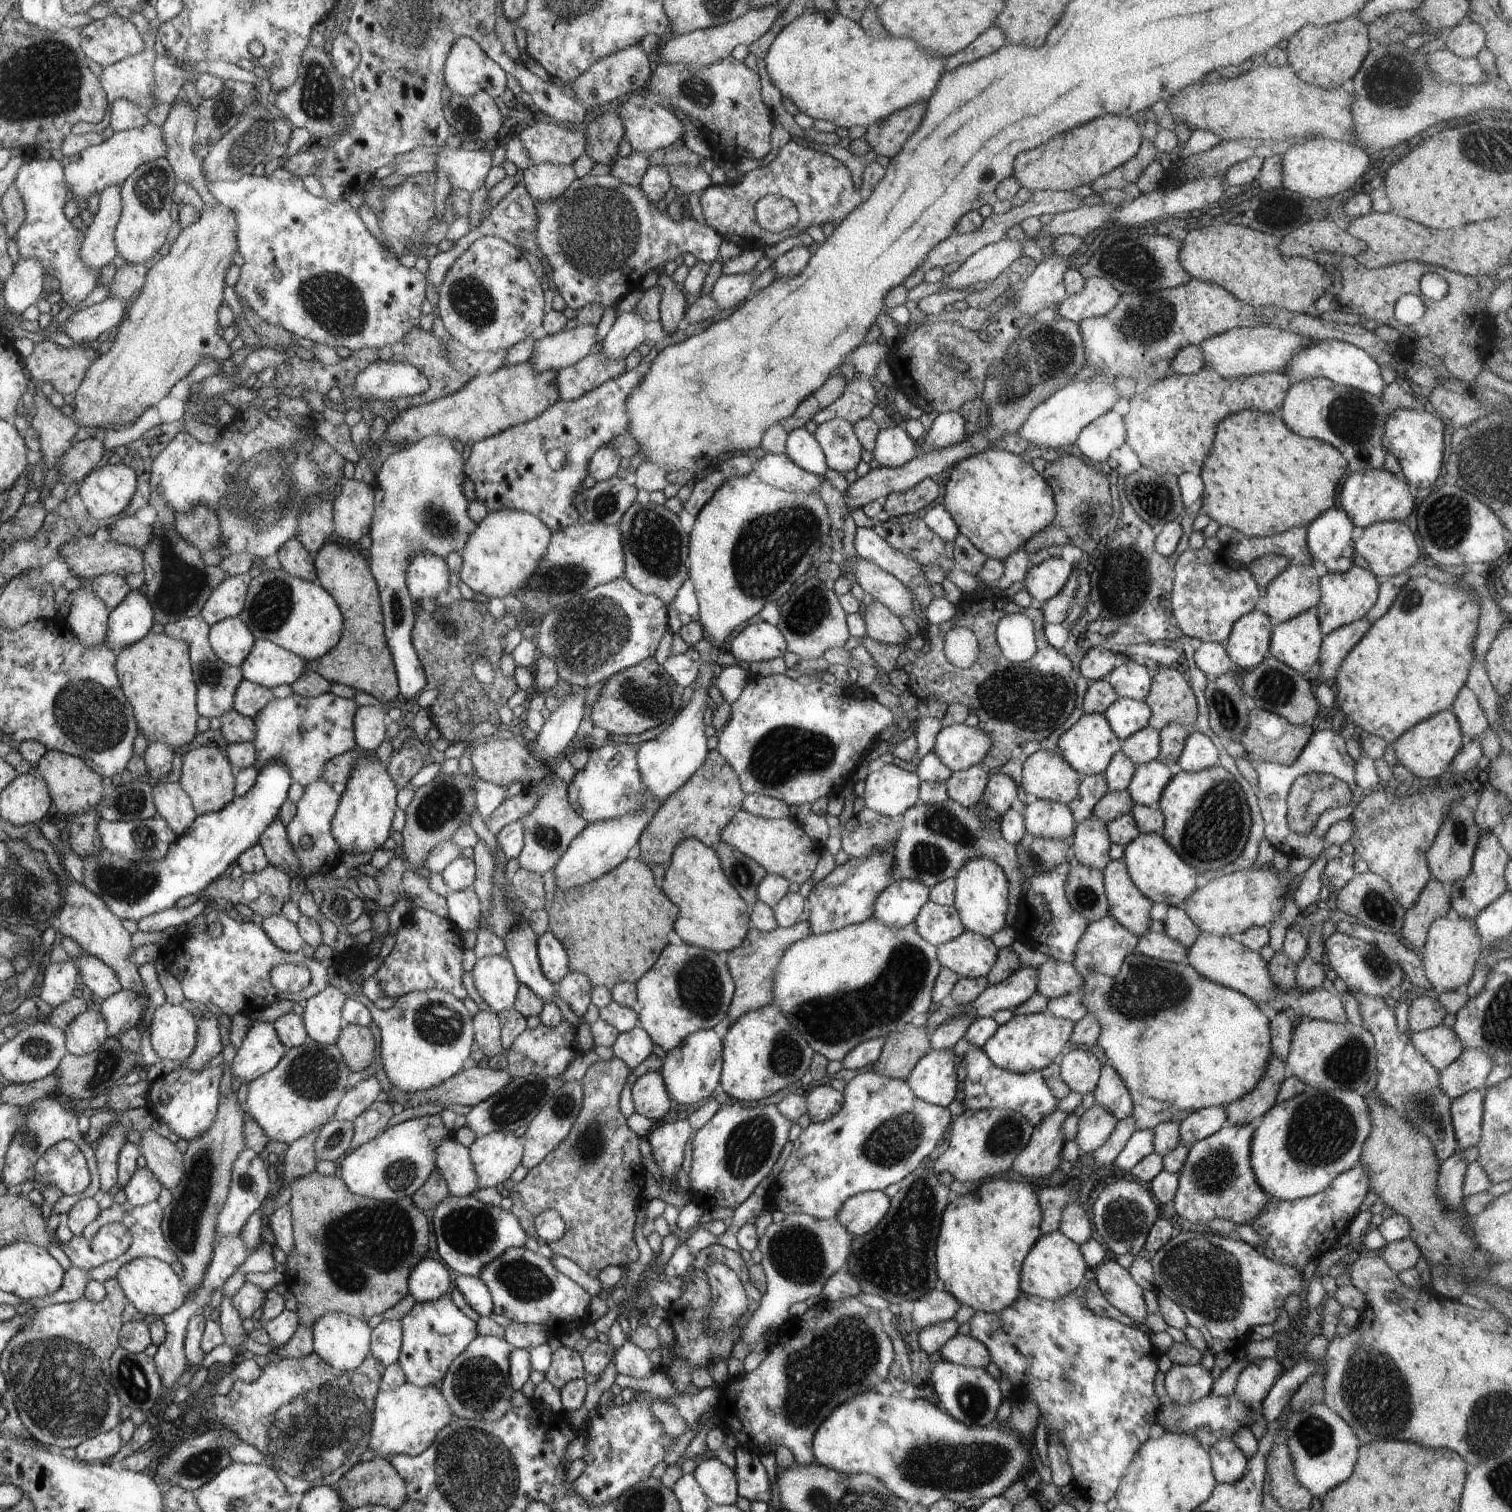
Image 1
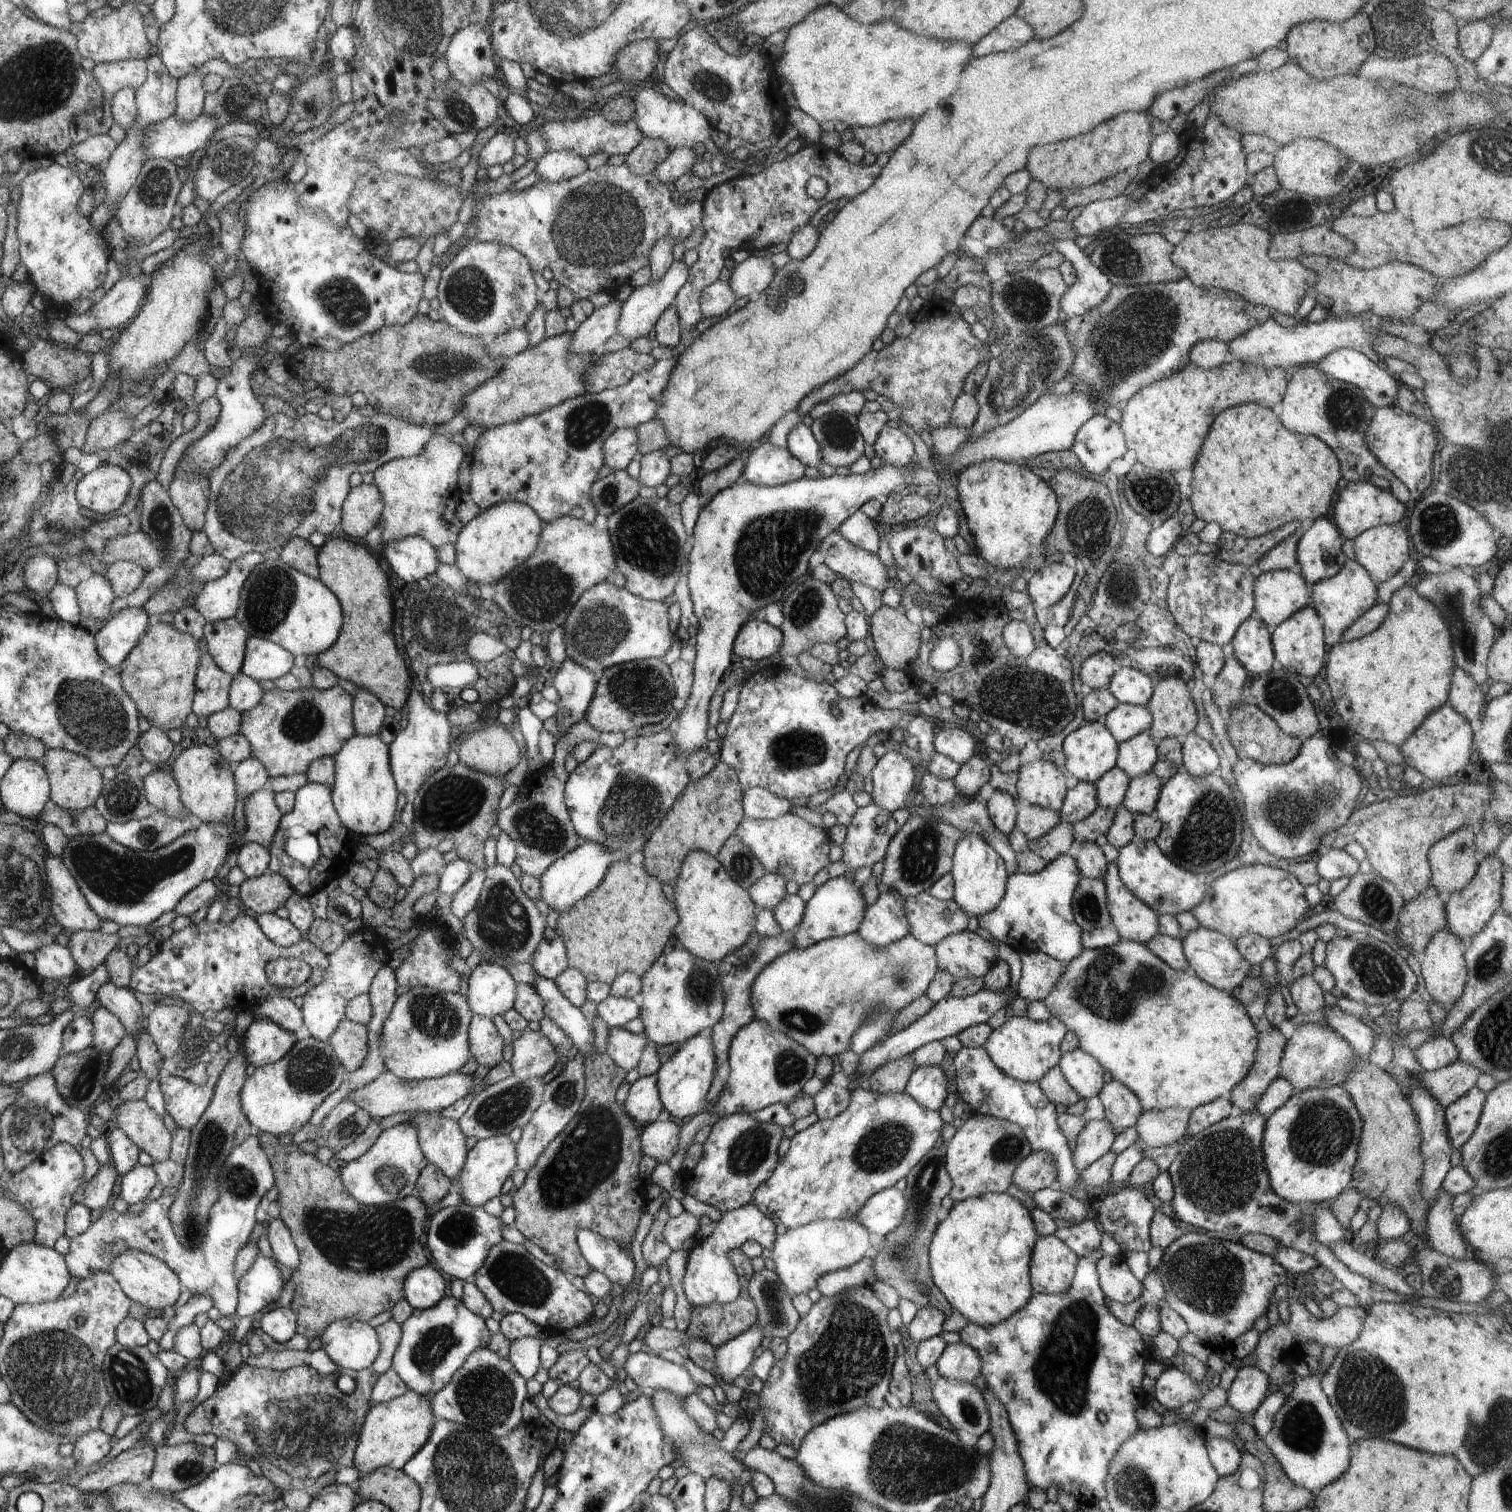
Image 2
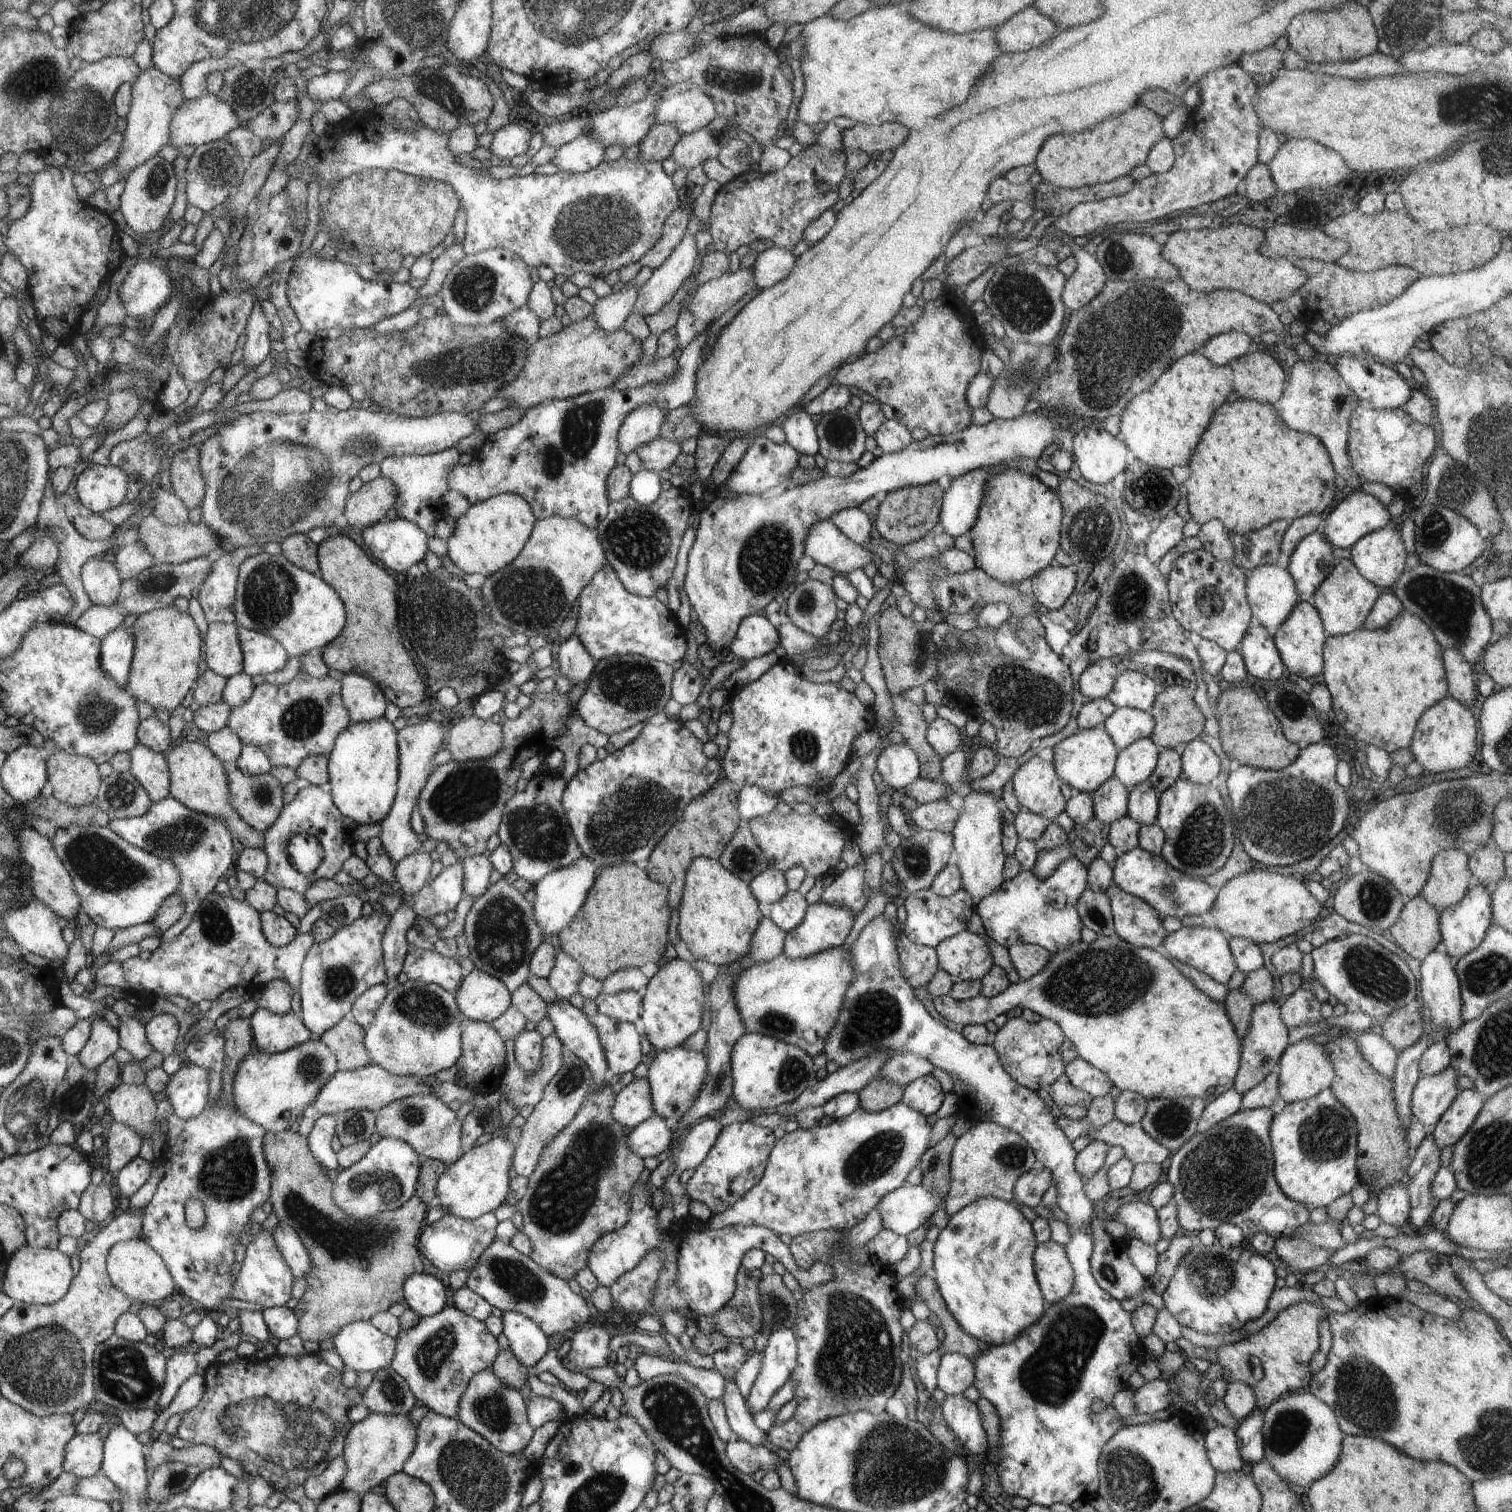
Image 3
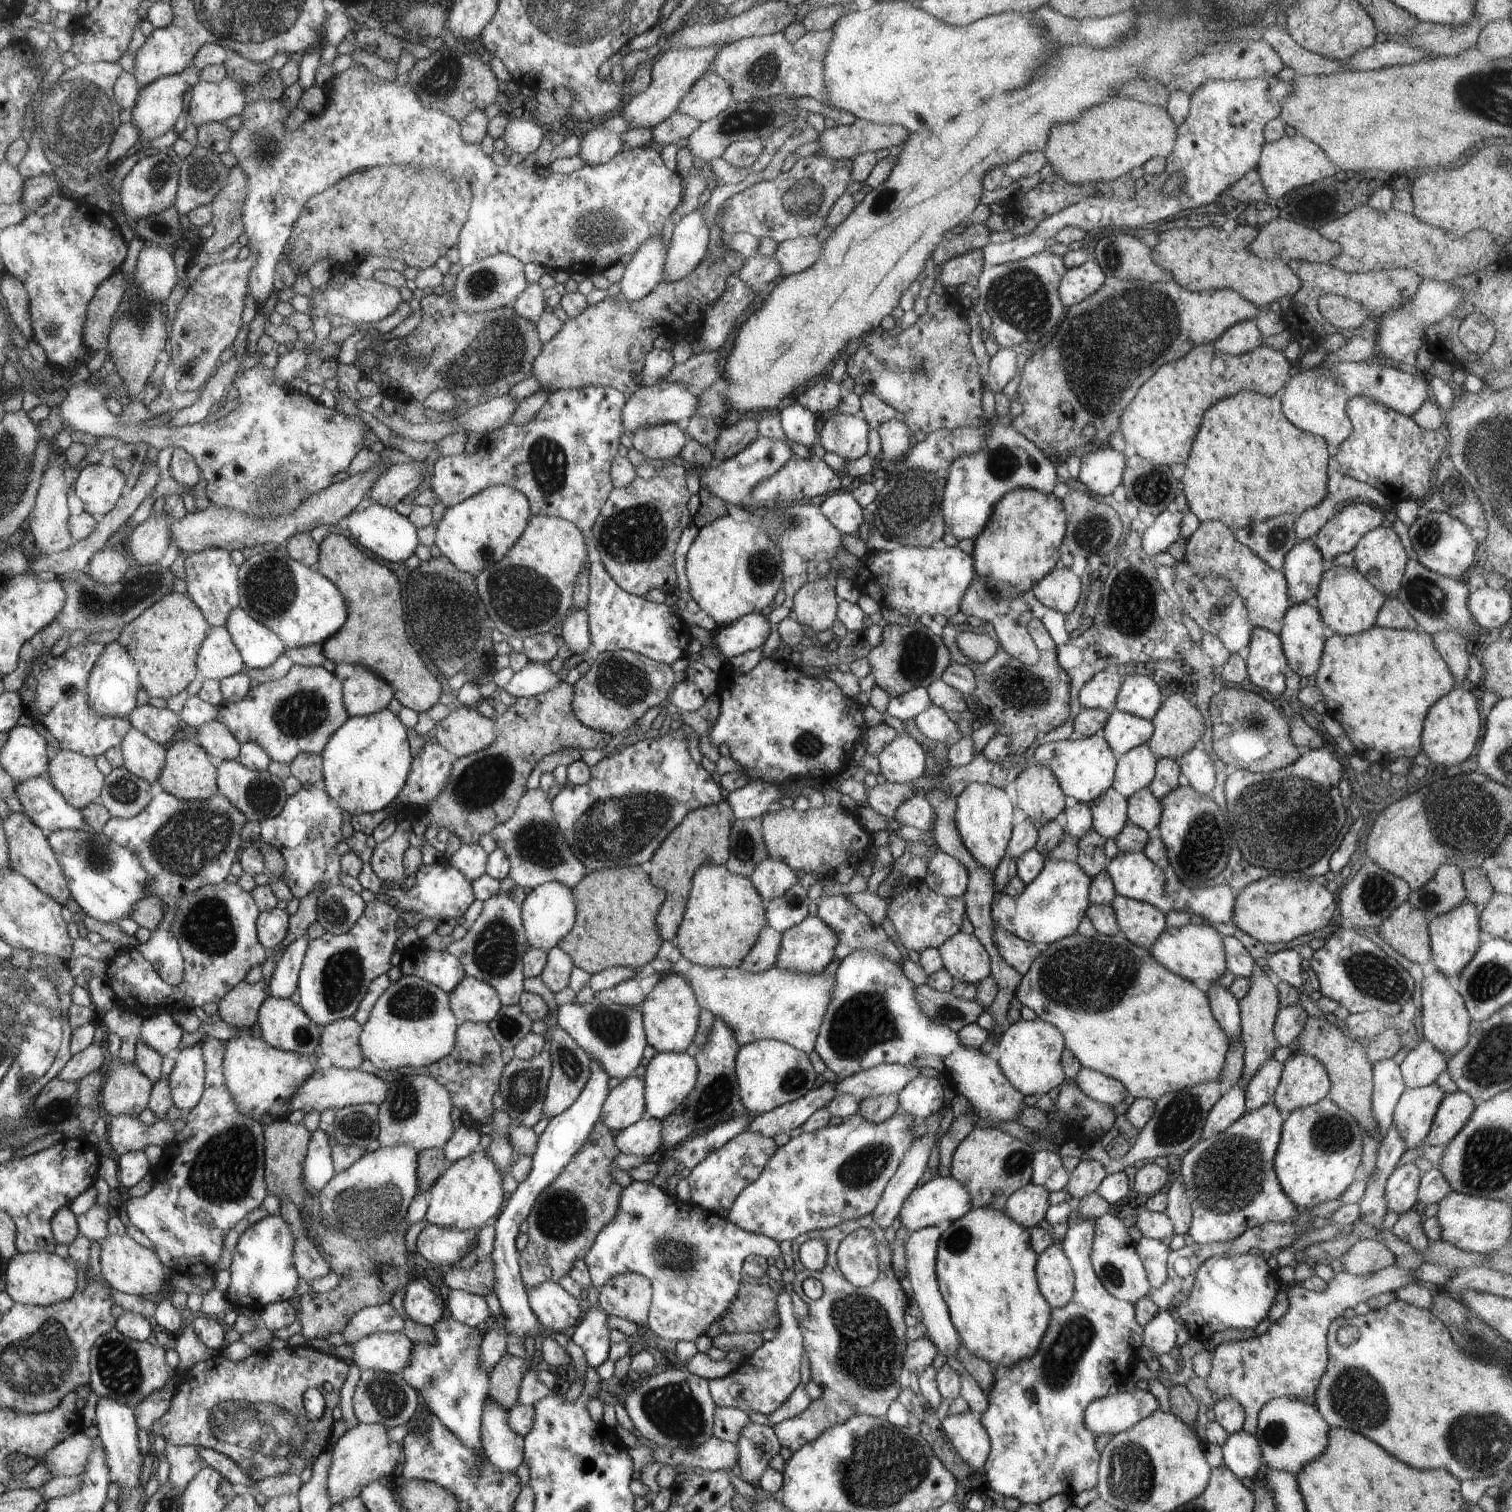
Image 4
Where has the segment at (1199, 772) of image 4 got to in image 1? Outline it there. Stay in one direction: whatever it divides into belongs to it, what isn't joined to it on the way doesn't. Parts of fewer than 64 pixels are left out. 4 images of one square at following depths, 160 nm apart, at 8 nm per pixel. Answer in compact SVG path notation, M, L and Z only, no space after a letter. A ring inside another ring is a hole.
M1194 730L1185 740L1184 748L1178 757L1178 764L1182 771L1195 773L1208 767L1218 766L1219 756L1212 740L1205 734Z

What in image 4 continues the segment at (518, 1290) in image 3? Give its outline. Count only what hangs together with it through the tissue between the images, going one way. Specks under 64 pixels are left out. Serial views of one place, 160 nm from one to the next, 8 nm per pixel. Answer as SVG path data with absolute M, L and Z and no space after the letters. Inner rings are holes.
M481 1253L468 1270L458 1264L445 1269L445 1273L444 1282L451 1290L460 1289L484 1297L496 1286L495 1262L490 1254ZM546 1281L526 1289L532 1312L547 1333L560 1333L577 1326L582 1318L580 1300L558 1282Z

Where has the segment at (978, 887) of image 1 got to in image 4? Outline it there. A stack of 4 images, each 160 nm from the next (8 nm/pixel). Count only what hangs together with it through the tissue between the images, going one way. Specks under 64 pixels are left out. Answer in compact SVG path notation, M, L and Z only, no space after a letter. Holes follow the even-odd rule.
M971 782L956 798L955 825L958 834L972 855L991 874L1007 853L1008 843L1014 824L1014 806L1004 789L979 782Z

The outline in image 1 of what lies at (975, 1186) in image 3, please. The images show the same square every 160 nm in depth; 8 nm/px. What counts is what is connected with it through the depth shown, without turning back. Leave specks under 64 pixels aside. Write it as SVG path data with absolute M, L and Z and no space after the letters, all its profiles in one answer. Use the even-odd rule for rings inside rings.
M1007 1108L966 1109L953 1120L945 1137L948 1141L948 1149L932 1163L932 1166L940 1172L950 1172L958 1182L978 1182L978 1180L984 1182L985 1179L997 1177L1000 1172L1010 1172L1014 1159L1028 1144L1033 1130L1033 1124L1023 1114L1009 1111Z

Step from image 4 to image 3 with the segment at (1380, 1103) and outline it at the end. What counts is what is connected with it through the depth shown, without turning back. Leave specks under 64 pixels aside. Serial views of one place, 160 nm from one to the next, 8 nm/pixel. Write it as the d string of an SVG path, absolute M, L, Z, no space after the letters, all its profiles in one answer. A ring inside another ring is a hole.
M1360 1031L1353 1034L1354 1040L1360 1046L1360 1054L1382 1076L1393 1080L1396 1072L1399 1052L1392 1048L1382 1036L1370 1031Z

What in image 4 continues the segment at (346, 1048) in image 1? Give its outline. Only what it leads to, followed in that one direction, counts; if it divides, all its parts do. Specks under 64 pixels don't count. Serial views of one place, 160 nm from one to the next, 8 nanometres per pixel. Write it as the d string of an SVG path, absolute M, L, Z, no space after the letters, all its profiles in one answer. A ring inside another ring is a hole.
M353 1017L326 1025L319 1042L321 1054L328 1056L335 1067L358 1069L366 1059L358 1042L360 1032L362 1026Z

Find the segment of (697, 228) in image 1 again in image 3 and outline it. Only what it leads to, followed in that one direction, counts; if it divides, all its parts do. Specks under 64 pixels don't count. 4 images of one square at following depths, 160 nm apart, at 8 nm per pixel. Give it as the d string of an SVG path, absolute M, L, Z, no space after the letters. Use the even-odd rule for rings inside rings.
M365 113L364 116L349 117L347 120L342 121L339 125L333 127L334 131L331 135L332 138L330 139L330 146L325 151L320 151L319 149L315 149L311 154L308 154L306 158L304 158L304 162L300 160L300 158L296 158L294 162L290 162L286 168L284 168L284 172L286 172L286 176L288 176L289 180L292 178L300 178L300 180L304 180L304 184L309 186L309 182L312 181L315 176L317 176L318 184L320 190L325 188L329 188L332 185L336 186L342 178L348 178L348 176L352 175L353 173L362 172L362 170L366 169L385 169L385 170L396 170L400 171L404 174L418 176L424 179L433 179L438 180L440 182L448 183L450 186L455 188L455 191L458 192L459 198L462 200L464 209L466 209L466 238L462 241L462 250L468 256L472 254L478 254L480 252L484 252L484 250L490 250L494 248L506 248L508 251L511 251L514 255L518 256L520 260L526 262L528 266L532 266L532 268L539 268L540 266L546 266L551 268L555 274L560 274L560 276L565 276L567 279L574 278L576 274L580 274L580 272L587 272L592 276L598 276L598 278L604 278L604 276L608 276L608 274L616 274L616 270L624 270L624 266L628 266L628 264L639 262L640 258L643 258L644 254L647 254L652 250L652 246L656 246L656 242L659 242L662 235L662 226L664 226L664 220L667 220L676 210L680 209L682 206L682 202L680 202L680 198L678 198L678 192L676 192L676 184L672 184L672 178L662 170L662 166L660 166L660 162L658 160L650 160L646 161L642 158L638 158L636 160L627 160L625 157L617 159L613 162L602 162L598 164L596 168L590 170L586 173L570 173L565 171L559 171L557 174L554 175L542 175L542 174L528 174L525 176L515 176L512 178L508 178L505 180L497 180L493 178L493 176L486 175L482 170L476 170L474 168L464 167L458 162L456 162L456 154L452 154L452 150L448 148L448 142L450 140L450 134L448 132L442 132L442 130L433 130L430 126L426 126L420 122L416 124L416 127L409 130L398 130L396 126L392 126L392 122L388 122L388 124L384 124L382 122L382 118L380 116L376 116L376 114L368 114ZM423 125L425 125L423 127ZM313 155L318 157L317 163L313 166L310 165L310 160L316 160Z

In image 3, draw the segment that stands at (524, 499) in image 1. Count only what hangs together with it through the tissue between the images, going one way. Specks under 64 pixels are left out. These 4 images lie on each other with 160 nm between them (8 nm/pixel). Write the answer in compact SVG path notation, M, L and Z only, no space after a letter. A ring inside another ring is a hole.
M711 324L697 334L695 341L682 349L682 356L678 358L674 374L660 384L646 384L640 388L630 388L617 391L606 388L566 399L555 399L540 402L525 412L520 422L512 424L510 428L498 430L496 434L487 434L484 445L478 452L472 454L468 465L456 464L450 470L450 488L460 492L470 504L477 504L501 493L518 494L527 500L536 519L543 520L550 517L576 519L589 529L597 529L600 522L610 513L610 500L607 492L607 479L616 466L616 458L620 452L619 430L628 414L632 410L660 402L666 410L675 410L690 403L696 394L696 372L698 366L704 362L702 349L706 347Z

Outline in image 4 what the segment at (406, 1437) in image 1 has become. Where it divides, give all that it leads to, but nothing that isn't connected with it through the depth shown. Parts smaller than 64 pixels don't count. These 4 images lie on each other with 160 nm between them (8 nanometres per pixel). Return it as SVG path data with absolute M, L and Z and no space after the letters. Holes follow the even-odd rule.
M359 1422L339 1438L331 1452L332 1464L328 1471L327 1489L332 1504L358 1497L371 1482L394 1475L403 1447L391 1439L389 1430L384 1423Z

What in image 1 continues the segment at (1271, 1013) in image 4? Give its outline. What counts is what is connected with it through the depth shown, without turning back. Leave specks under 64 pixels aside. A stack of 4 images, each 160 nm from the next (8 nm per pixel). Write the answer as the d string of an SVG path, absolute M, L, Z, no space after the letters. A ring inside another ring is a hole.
M1272 1056L1260 1082L1240 1100L1225 1106L1226 1125L1244 1126L1259 1122L1277 1103L1280 1085L1287 1077L1285 1066L1283 1060Z

